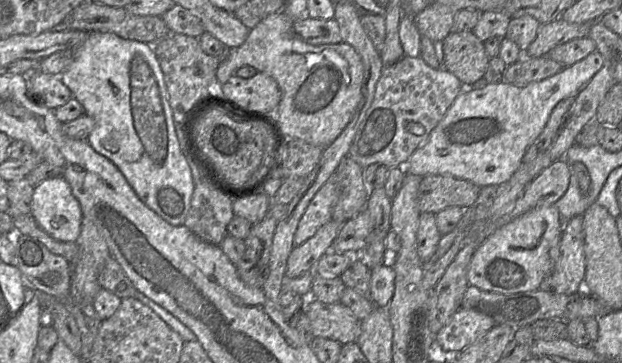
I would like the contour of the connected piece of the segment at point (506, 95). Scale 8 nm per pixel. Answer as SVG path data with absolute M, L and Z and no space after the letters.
M596 49L555 75L526 86L506 81L488 83L481 89L466 86L426 142L404 164L404 171L422 177L451 175L479 187L501 186L518 169L526 150L542 132L557 103L575 97L603 65L604 59Z

